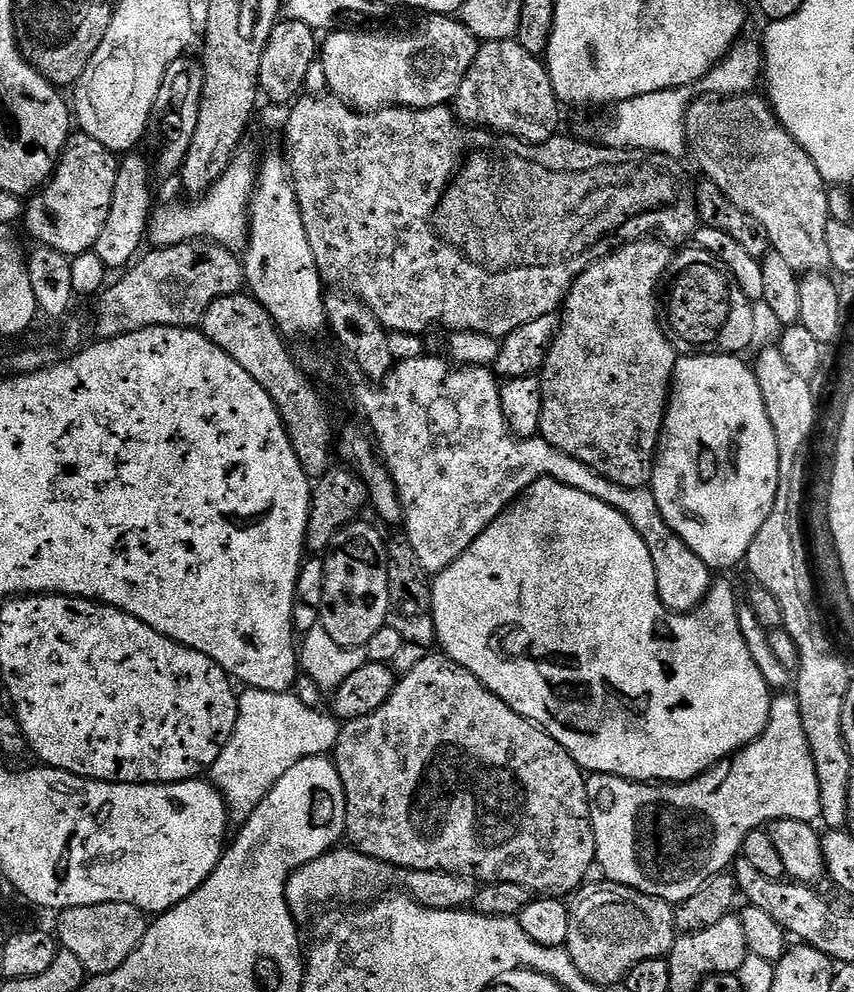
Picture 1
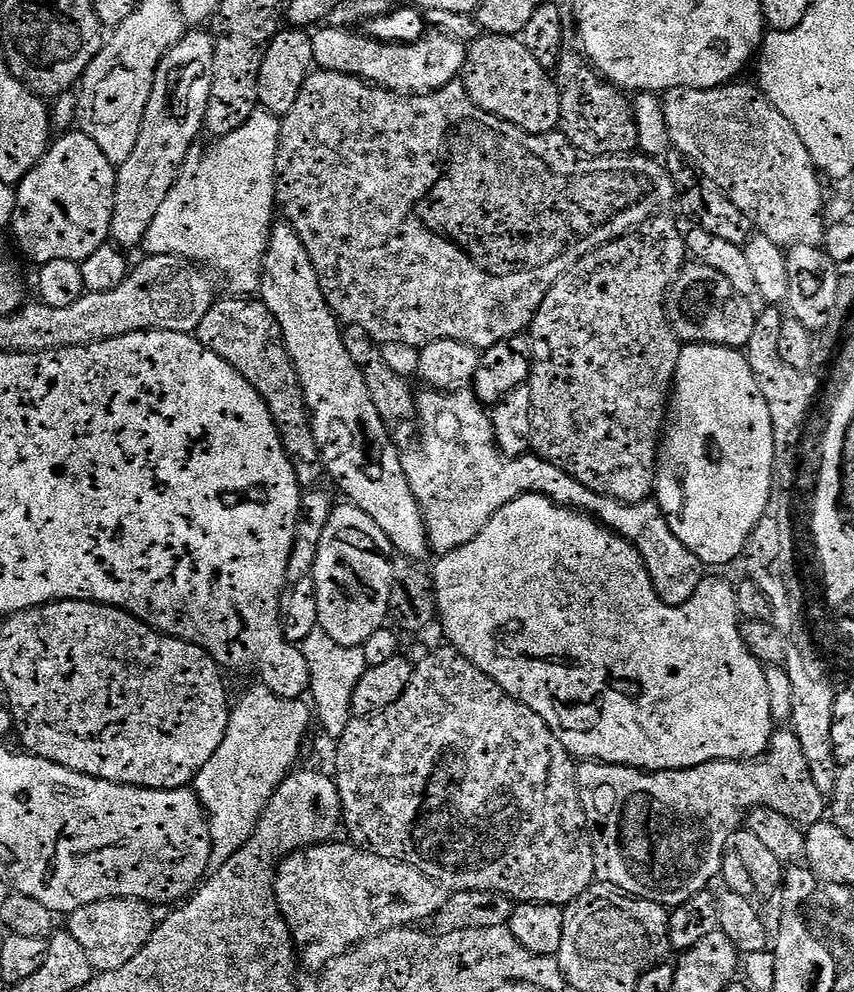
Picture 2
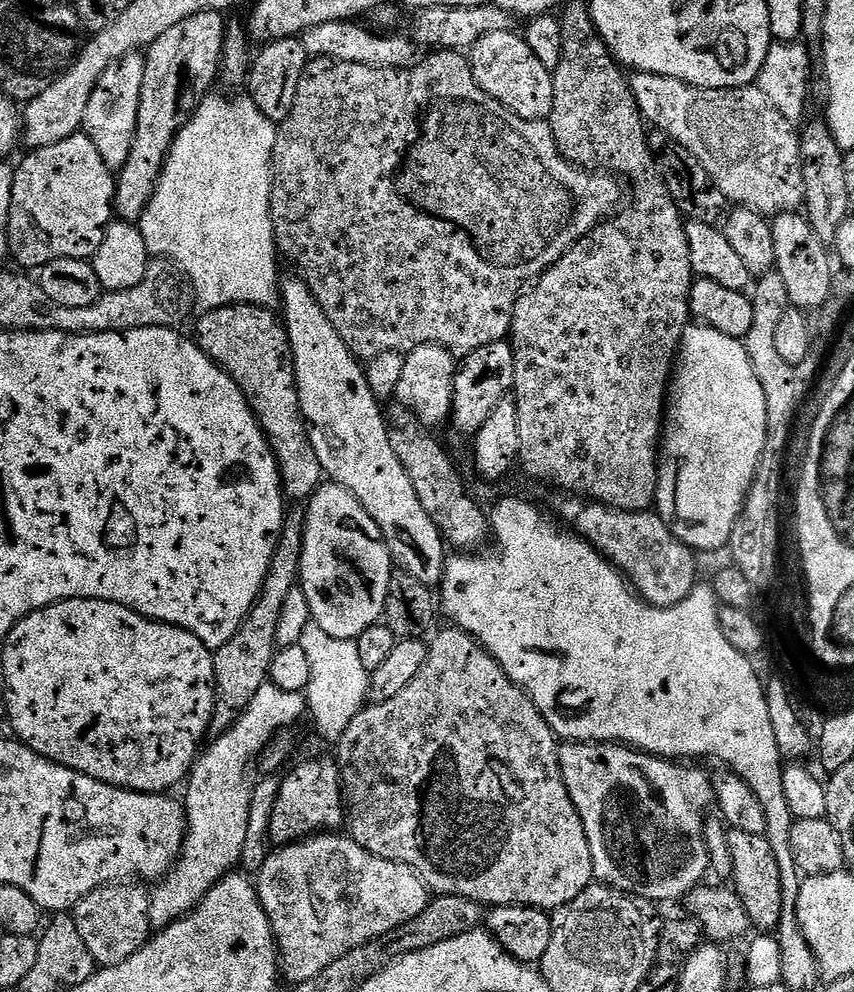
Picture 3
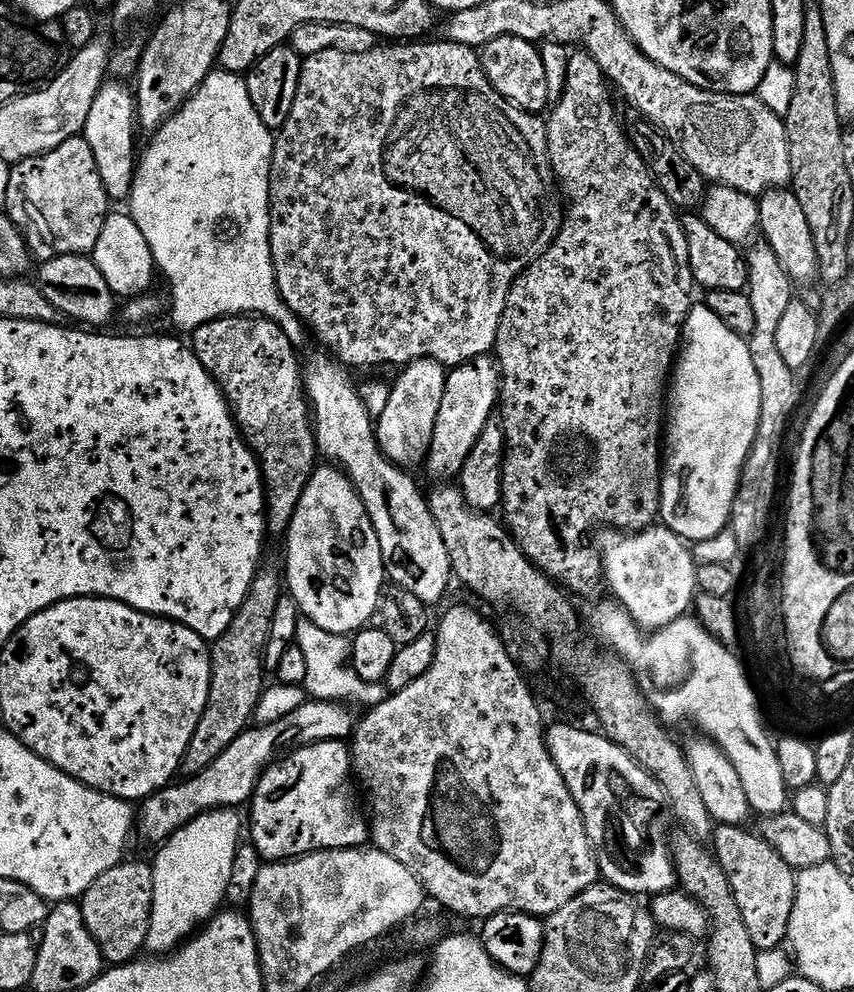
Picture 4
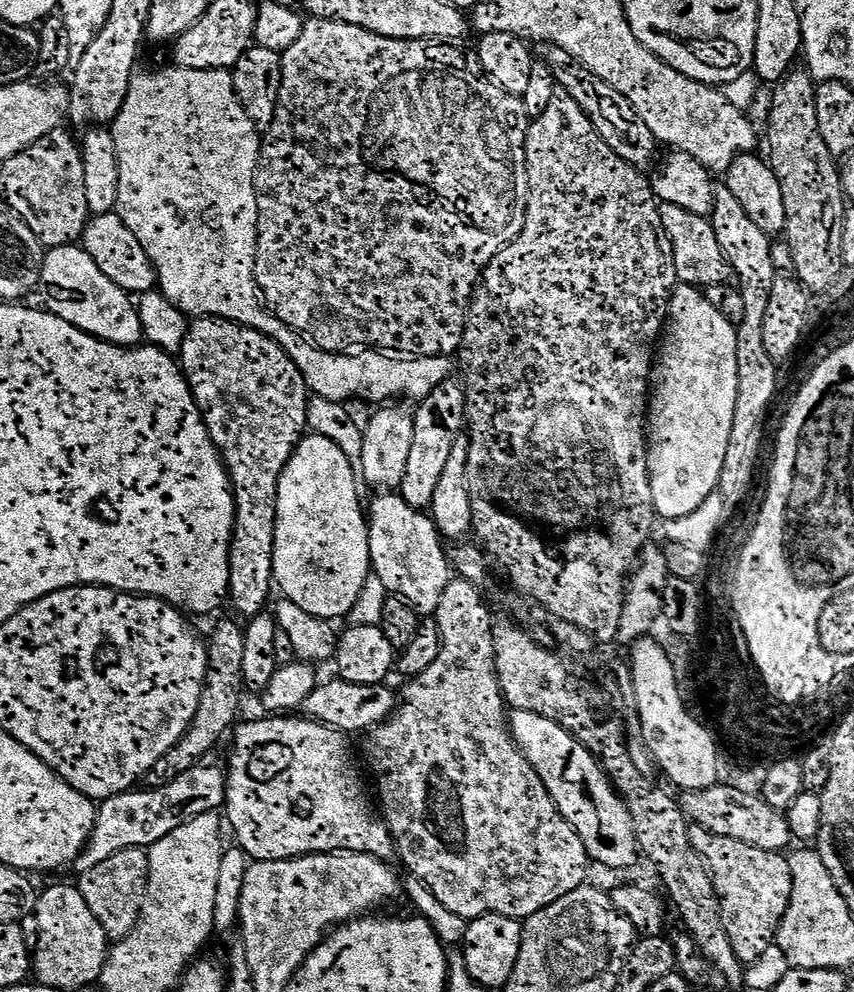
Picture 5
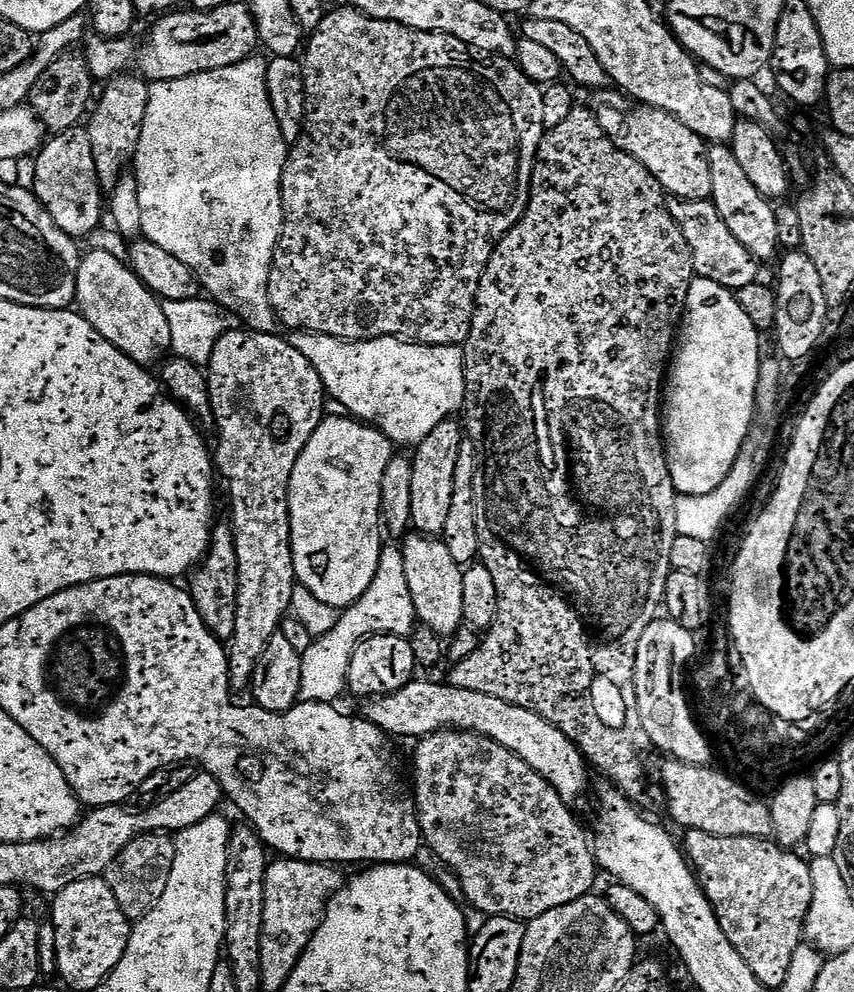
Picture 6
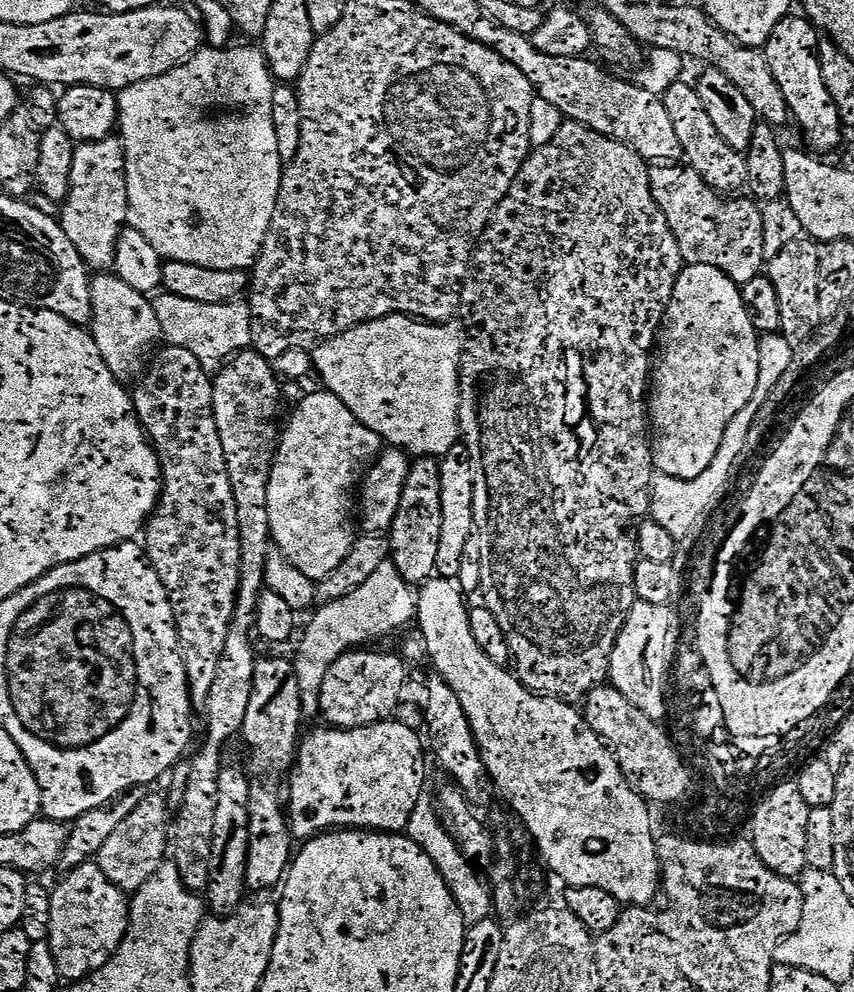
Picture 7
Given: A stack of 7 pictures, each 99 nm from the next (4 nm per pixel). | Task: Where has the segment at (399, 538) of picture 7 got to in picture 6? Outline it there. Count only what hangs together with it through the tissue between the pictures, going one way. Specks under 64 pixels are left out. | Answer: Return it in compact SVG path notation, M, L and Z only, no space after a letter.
M454 418L443 420L415 447L410 480L406 494L409 498L409 523L424 536L438 536L444 531L452 495L450 481L452 469L457 459L461 457L462 430Z

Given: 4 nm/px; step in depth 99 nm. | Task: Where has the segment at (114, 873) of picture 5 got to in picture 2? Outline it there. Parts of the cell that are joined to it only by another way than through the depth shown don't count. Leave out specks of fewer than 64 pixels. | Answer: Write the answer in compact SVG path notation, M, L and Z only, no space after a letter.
M128 897L126 899L104 899L102 902L90 903L86 907L79 908L69 915L69 924L66 924L71 935L81 943L86 950L88 959L97 973L113 972L121 969L126 962L133 960L134 955L138 954L141 947L151 938L156 925L156 918L152 916L151 905L144 900Z

